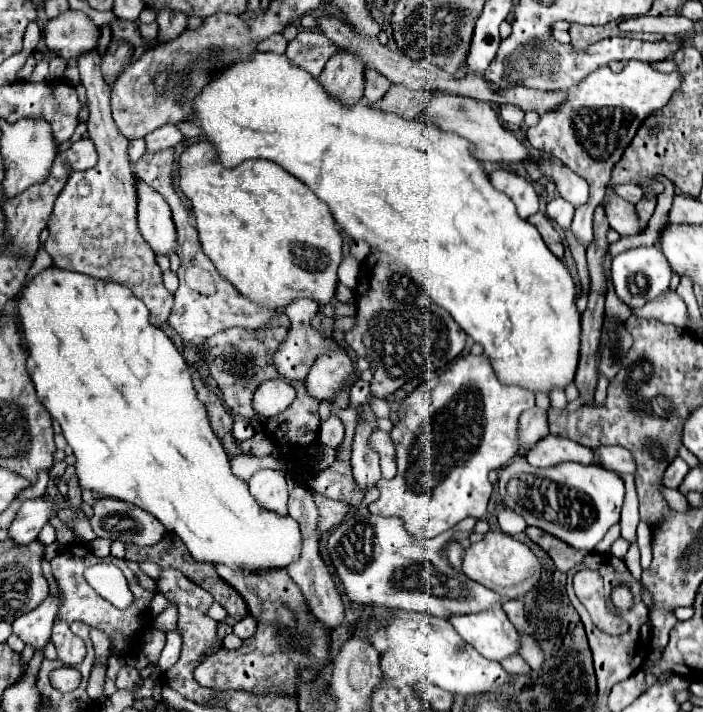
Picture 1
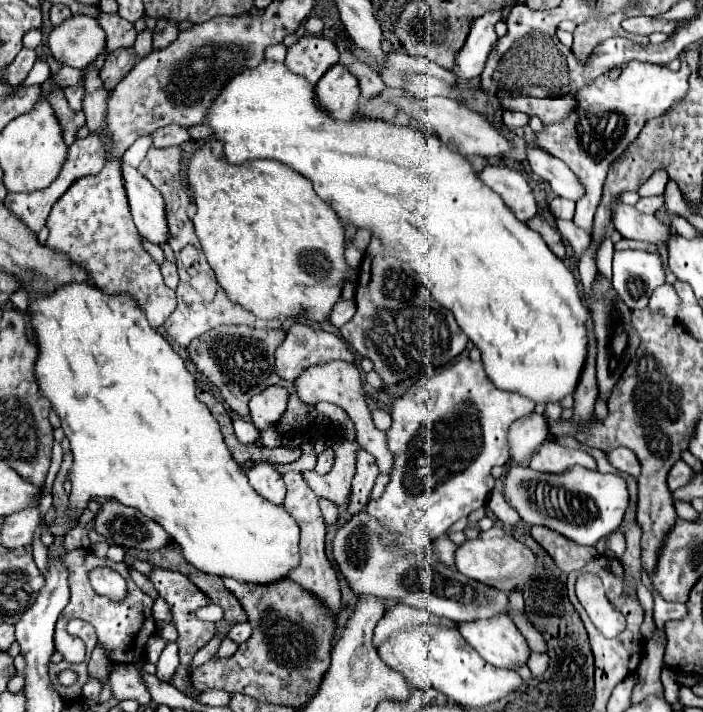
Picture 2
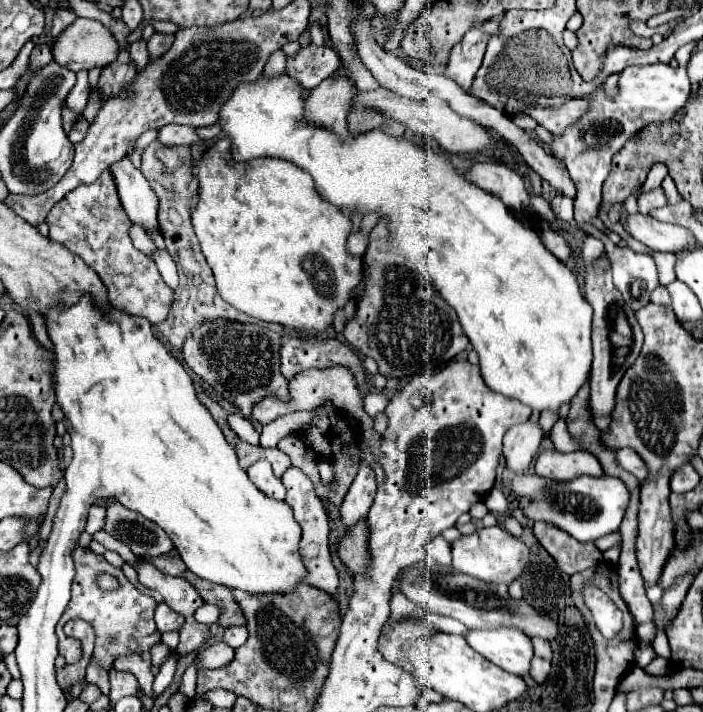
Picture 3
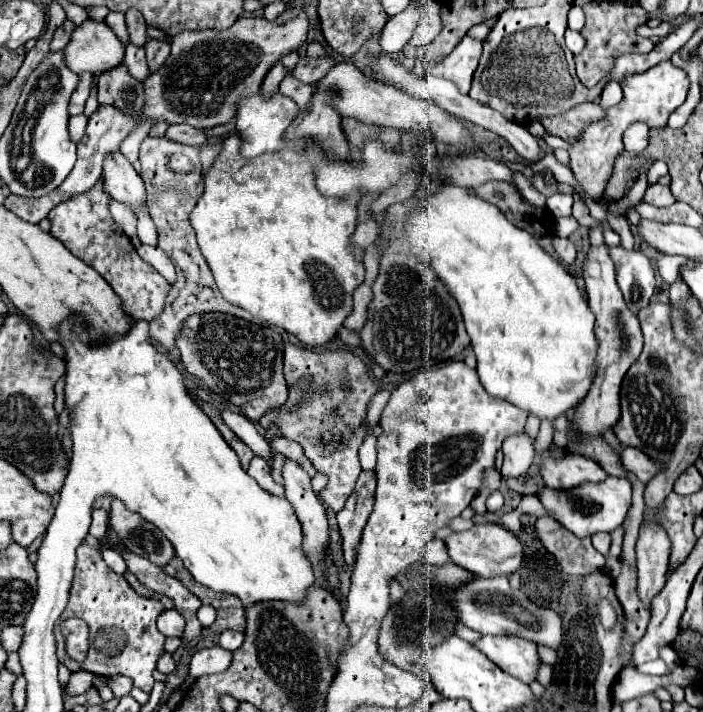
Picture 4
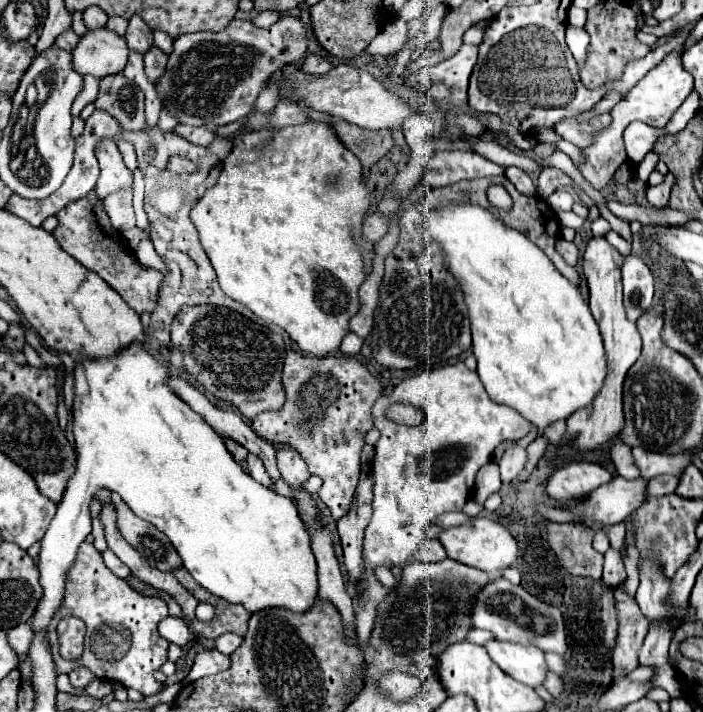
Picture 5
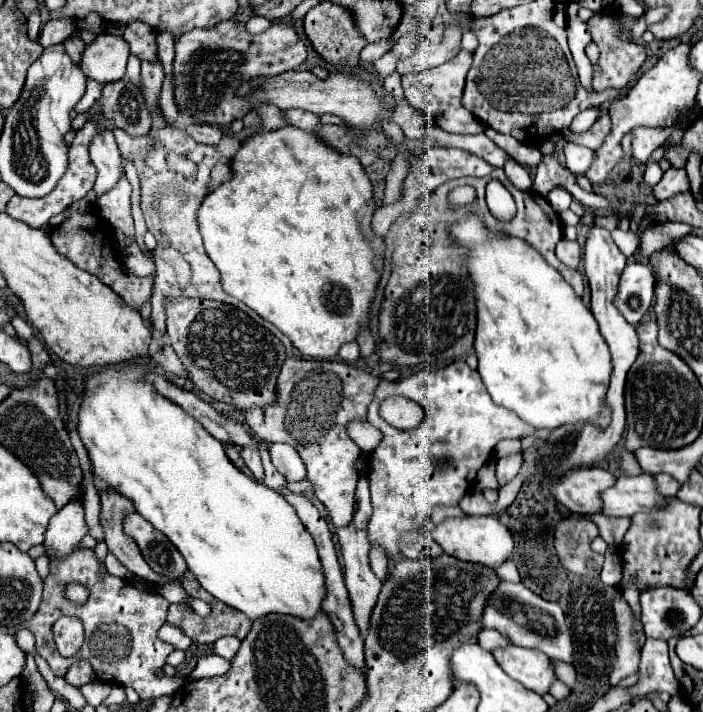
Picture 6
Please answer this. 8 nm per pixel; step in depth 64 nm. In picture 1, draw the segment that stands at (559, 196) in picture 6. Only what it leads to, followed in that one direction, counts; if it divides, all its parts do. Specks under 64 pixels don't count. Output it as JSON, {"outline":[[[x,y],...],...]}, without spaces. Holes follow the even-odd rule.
{"outline":[[[554,198],[548,202],[548,216],[560,226],[560,228],[570,228],[572,216],[574,216],[574,206],[568,204],[564,198]]]}

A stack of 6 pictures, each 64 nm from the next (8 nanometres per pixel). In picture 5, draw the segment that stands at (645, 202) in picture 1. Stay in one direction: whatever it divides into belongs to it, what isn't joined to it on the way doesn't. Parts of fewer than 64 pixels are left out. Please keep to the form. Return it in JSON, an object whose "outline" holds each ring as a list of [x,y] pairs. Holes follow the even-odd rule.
{"outline":[[[668,172],[664,176],[664,182],[658,184],[658,186],[652,186],[648,188],[646,196],[648,196],[648,202],[656,208],[664,208],[668,204],[668,198],[670,198],[670,192],[672,192],[672,186],[676,184],[676,176],[672,172]]]}

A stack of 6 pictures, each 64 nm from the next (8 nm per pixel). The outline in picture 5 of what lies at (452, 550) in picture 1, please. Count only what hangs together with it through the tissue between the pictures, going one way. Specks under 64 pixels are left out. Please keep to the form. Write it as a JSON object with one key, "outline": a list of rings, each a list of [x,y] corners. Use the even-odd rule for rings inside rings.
{"outline":[[[428,538],[414,554],[416,554],[416,560],[422,560],[422,562],[440,562],[446,558],[446,550],[436,538]]]}

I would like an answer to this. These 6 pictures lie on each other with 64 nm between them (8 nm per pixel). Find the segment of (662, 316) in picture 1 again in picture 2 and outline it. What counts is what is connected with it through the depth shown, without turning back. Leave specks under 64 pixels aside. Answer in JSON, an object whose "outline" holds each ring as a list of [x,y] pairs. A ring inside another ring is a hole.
{"outline":[[[664,284],[662,288],[656,288],[654,294],[652,294],[652,298],[650,298],[648,308],[652,312],[662,312],[664,316],[676,318],[676,312],[678,312],[678,296],[676,296],[674,288],[670,284]]]}

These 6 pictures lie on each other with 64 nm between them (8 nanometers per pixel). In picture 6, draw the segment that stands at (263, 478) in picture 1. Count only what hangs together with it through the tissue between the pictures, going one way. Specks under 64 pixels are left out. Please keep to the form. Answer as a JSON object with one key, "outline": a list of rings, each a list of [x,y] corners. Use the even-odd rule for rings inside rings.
{"outline":[[[246,446],[246,448],[240,450],[240,454],[242,454],[246,466],[250,468],[250,472],[254,474],[254,478],[256,478],[258,482],[262,482],[262,478],[264,478],[264,470],[262,470],[262,462],[260,462],[258,448],[256,448],[256,446]]]}

